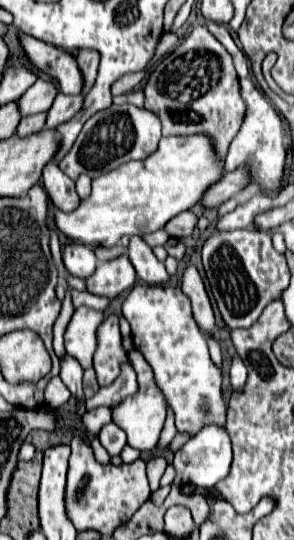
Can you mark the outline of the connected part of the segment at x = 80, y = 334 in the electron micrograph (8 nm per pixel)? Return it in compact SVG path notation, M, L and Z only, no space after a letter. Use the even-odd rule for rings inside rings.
M81 306L73 312L73 318L65 330L65 350L77 358L85 370L91 368L91 360L97 350L97 328L101 322L103 312Z

